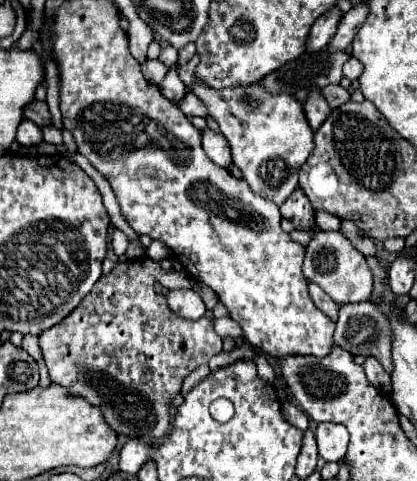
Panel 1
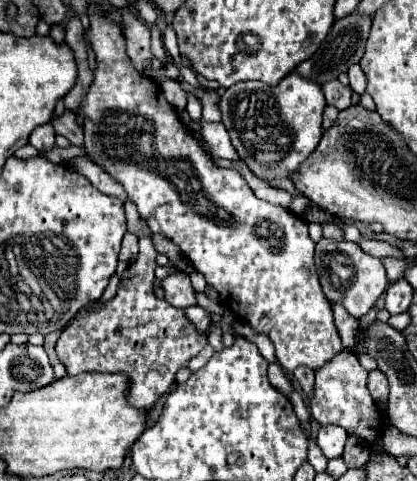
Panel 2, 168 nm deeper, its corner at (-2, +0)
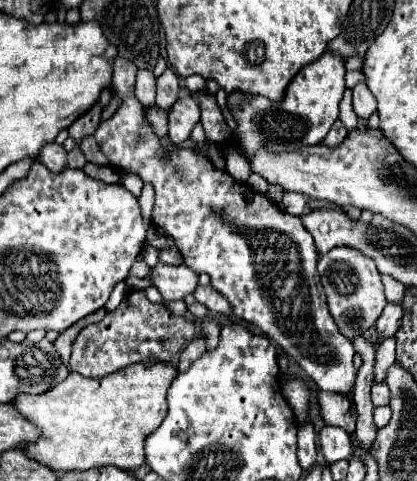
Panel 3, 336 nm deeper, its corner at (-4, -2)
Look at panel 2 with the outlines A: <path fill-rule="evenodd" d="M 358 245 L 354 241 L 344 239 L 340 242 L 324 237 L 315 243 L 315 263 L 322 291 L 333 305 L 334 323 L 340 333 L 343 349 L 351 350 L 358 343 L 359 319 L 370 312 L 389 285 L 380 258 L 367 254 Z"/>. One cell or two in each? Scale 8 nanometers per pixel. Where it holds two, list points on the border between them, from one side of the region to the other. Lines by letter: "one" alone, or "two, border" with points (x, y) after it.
A: two, border (333, 305), (340, 304), (351, 316), (358, 319)

